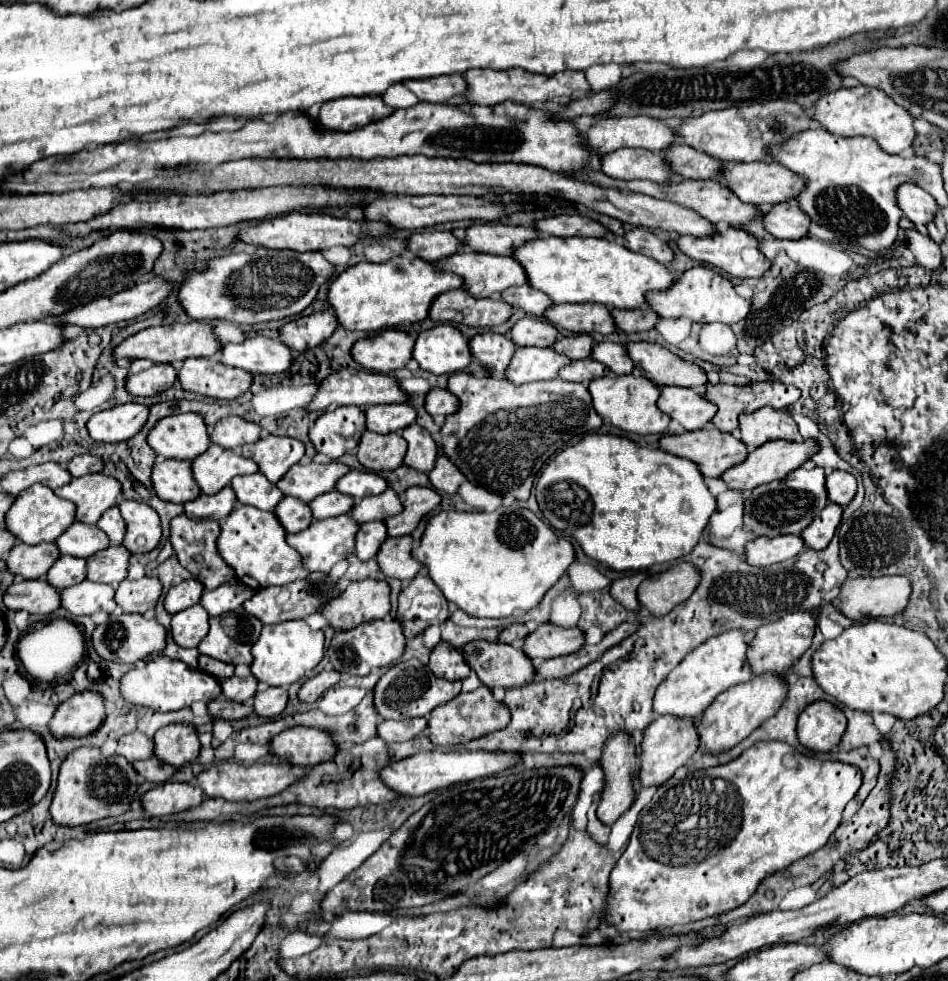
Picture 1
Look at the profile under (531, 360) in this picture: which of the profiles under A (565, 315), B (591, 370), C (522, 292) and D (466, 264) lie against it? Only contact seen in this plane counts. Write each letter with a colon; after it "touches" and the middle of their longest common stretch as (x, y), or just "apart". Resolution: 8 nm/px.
A: apart
B: touches (563, 367)
C: apart
D: apart

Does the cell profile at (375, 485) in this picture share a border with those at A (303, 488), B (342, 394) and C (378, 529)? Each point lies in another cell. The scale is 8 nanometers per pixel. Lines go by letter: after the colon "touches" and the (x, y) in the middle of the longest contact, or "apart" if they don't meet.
A: touches (341, 477)
B: apart
C: apart

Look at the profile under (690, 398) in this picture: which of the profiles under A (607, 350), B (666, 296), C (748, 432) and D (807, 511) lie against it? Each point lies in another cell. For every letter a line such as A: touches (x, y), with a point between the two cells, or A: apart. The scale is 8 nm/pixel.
A: apart
B: apart
C: apart
D: apart

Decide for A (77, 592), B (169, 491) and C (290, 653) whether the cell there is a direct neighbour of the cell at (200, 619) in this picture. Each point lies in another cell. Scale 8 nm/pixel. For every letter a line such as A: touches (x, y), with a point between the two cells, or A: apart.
A: apart
B: apart
C: apart

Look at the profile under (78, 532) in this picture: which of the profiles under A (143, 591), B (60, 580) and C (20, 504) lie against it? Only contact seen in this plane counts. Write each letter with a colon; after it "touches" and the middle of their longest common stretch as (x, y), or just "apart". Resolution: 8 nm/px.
A: apart
B: touches (73, 555)
C: touches (63, 531)

